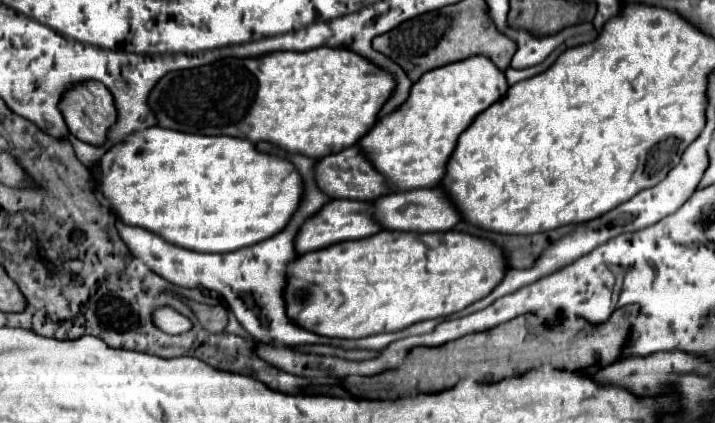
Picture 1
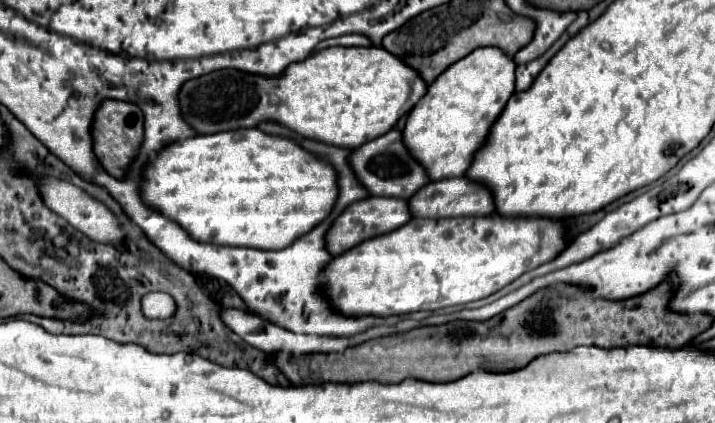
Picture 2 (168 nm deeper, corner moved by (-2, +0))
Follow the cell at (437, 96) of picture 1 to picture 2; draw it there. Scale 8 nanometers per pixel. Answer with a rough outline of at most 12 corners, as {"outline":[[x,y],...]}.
{"outline":[[477,48],[409,112],[429,180],[463,176],[515,92],[515,62]]}

